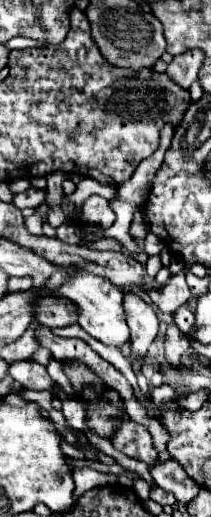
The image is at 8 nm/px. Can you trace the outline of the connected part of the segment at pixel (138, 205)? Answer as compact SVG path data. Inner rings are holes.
M172 125L164 129L162 145L158 147L158 151L154 151L152 157L146 157L144 161L140 161L132 177L126 183L118 185L116 201L110 201L110 207L116 213L116 221L110 229L106 229L106 237L120 241L124 249L128 249L130 253L138 253L136 241L128 235L130 221L134 213L140 211L144 207L144 201L148 199L148 189L152 187L156 169L160 169L160 163L164 161L164 151L170 147L170 141L172 141L170 135L172 135Z

